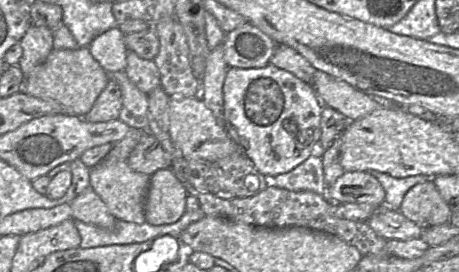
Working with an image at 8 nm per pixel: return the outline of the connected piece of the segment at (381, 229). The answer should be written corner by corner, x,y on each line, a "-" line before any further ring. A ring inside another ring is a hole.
378,207
366,221
370,228
386,240
407,241
420,238
422,229
398,210

